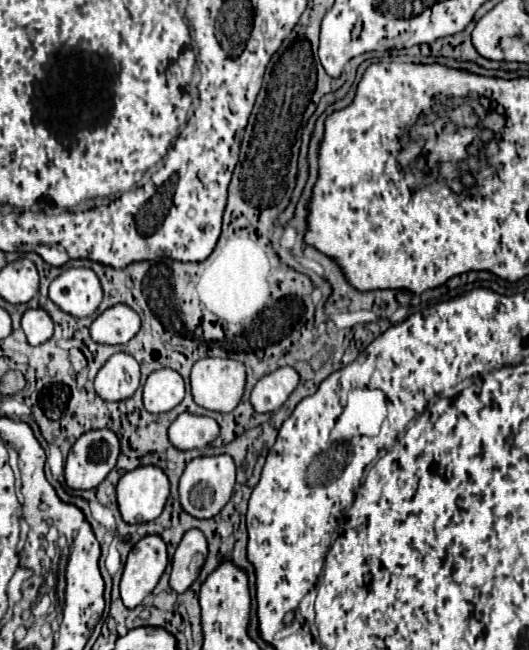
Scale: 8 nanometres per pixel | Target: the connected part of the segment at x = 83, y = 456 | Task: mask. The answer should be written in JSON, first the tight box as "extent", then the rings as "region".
{"extent":[66,430,120,490],"region":[[[112,430],[82,434],[70,448],[66,460],[66,484],[72,490],[92,490],[104,482],[116,466],[120,442]]]}

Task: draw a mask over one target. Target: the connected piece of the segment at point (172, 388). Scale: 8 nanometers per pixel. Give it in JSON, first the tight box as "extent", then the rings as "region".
{"extent":[144,370,184,414],"region":[[[156,370],[144,384],[144,406],[150,414],[170,412],[184,400],[184,380],[176,370]]]}

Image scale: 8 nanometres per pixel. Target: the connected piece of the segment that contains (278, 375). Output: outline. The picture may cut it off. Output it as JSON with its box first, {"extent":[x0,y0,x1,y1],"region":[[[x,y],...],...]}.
{"extent":[250,366,300,414],"region":[[[284,366],[260,378],[250,394],[250,404],[258,414],[276,412],[298,386],[300,376],[294,368]]]}

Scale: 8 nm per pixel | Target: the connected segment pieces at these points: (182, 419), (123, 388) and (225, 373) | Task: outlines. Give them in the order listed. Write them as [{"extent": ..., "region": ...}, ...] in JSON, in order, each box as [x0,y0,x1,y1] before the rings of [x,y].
[{"extent":[168,414,220,450],"region":[[[180,414],[172,426],[168,428],[168,438],[174,448],[178,450],[194,450],[204,448],[220,434],[220,426],[214,418],[208,416],[194,416],[194,414]]]},{"extent":[96,352,140,402],"region":[[[124,352],[114,354],[96,376],[96,392],[102,400],[120,402],[130,398],[140,384],[140,366],[138,362]]]},{"extent":[190,358,244,412],"region":[[[202,358],[190,374],[194,402],[212,412],[232,412],[244,394],[244,384],[244,364],[228,358]]]}]

